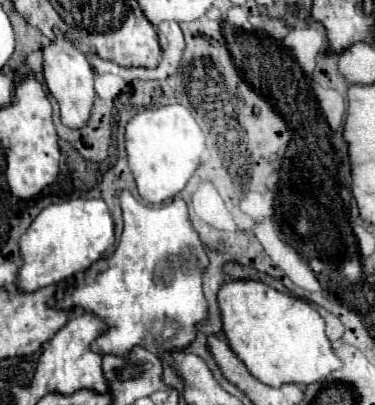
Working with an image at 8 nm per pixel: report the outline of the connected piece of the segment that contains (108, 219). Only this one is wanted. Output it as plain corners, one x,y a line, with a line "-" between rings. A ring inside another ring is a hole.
69,199
45,207
19,241
23,267
19,269
17,287
37,291
41,287
65,281
89,269
99,257
117,243
115,223
103,199

